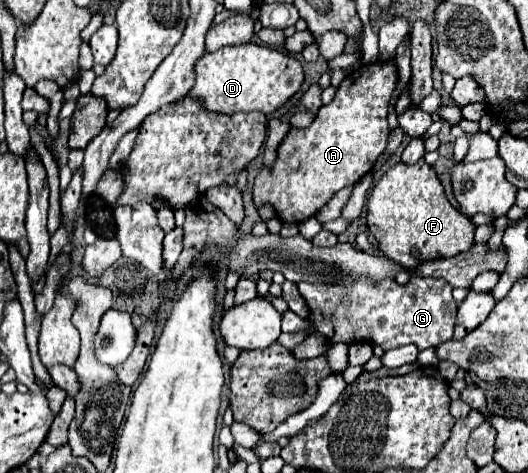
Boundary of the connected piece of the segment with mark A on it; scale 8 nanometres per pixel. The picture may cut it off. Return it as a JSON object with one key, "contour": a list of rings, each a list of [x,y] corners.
{"contour":[[[373,62],[365,64],[353,74],[349,74],[337,88],[337,94],[331,104],[321,106],[317,112],[313,124],[309,128],[291,128],[291,132],[285,136],[285,140],[279,146],[279,156],[275,160],[275,166],[271,172],[265,168],[255,178],[253,186],[253,200],[255,206],[261,208],[261,204],[273,204],[277,210],[277,216],[283,222],[301,222],[311,218],[317,210],[321,210],[341,188],[355,186],[377,162],[379,154],[385,150],[387,136],[389,136],[389,124],[387,124],[387,106],[391,100],[391,94],[397,86],[397,68],[395,62]]]}

